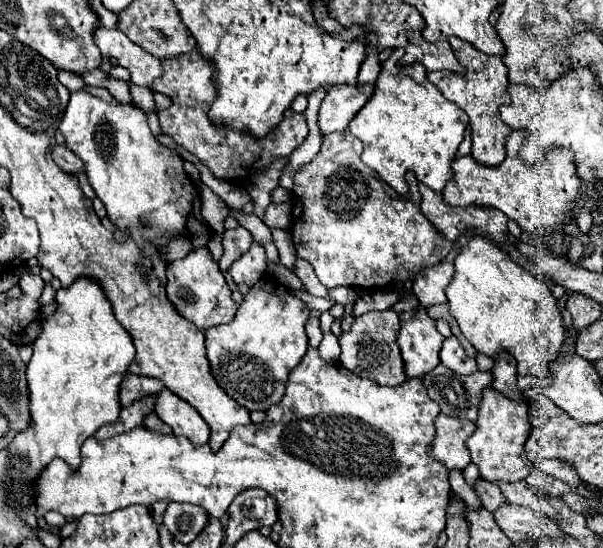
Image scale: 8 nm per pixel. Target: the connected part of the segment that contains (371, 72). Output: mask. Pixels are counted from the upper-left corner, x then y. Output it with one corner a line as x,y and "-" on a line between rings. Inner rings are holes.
367,46
367,58
361,66
361,72
359,72
359,84
365,84
365,82
375,82
377,80
377,74
381,70
379,66
379,58
377,58
378,51
373,52
371,46

